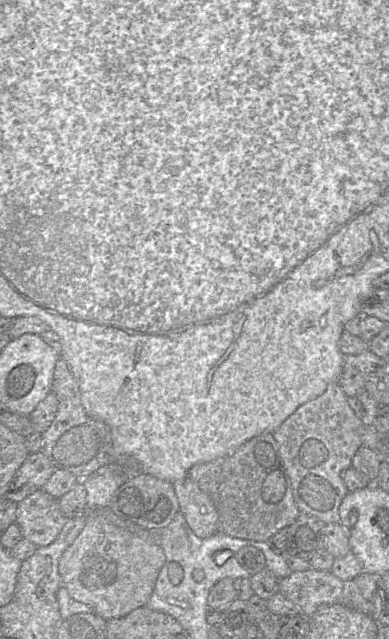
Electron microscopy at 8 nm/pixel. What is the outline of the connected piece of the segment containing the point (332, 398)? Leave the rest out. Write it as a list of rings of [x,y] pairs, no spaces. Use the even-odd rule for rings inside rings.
[[[337,382],[330,383],[319,397],[299,406],[272,434],[278,444],[279,455],[289,476],[295,503],[300,514],[316,517],[325,523],[340,523],[339,507],[349,493],[342,472],[352,467],[352,460],[362,446],[364,427],[347,402],[347,396]]]

